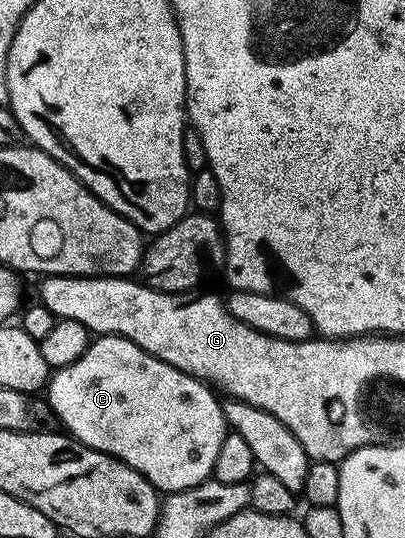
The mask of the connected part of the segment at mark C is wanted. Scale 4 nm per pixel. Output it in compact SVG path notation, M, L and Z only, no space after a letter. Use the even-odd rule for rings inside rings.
M102 337L91 342L89 349L72 366L53 372L49 410L58 414L59 421L66 426L63 427L65 434L70 438L128 464L159 492L177 493L196 489L213 476L221 445L228 434L226 423L222 420L222 407L214 400L215 392L205 382L159 361L152 361L147 367L142 363L133 363L134 354L134 344L124 338ZM130 375L134 378L134 407L130 407ZM130 423L138 427L155 427L158 432L151 439L146 435L130 435Z

